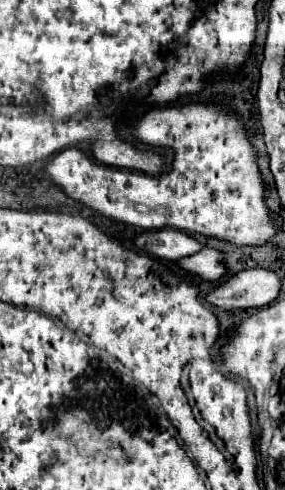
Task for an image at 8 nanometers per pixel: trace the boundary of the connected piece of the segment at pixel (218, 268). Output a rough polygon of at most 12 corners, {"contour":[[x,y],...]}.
{"contour":[[205,247],[179,265],[207,281],[229,273],[223,253]]}

